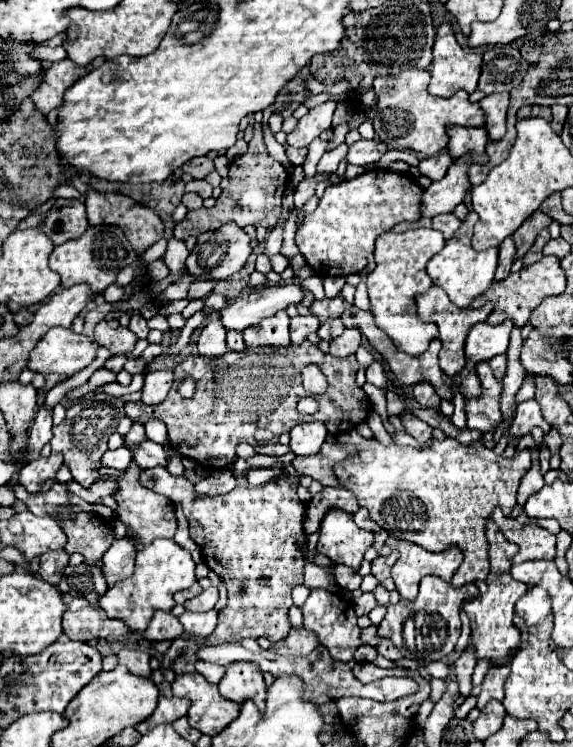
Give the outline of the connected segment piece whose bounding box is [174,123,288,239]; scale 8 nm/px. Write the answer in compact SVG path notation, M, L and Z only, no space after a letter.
M256 123L254 125L254 139L248 143L248 151L238 157L230 165L230 185L222 191L222 195L216 199L216 205L212 209L198 209L198 211L188 211L184 221L176 223L174 237L178 239L188 239L192 235L200 235L206 231L214 231L230 221L234 221L238 227L246 225L262 225L266 229L276 227L282 211L282 195L288 185L288 171L268 155L264 137L262 137L262 127Z

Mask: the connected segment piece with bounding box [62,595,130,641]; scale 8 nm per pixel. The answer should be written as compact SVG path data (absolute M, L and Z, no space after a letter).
M64 595L64 603L68 605L68 611L64 613L62 627L70 639L94 641L102 637L130 637L130 631L124 623L116 621L116 627L110 627L104 611L100 607L92 607L86 599Z

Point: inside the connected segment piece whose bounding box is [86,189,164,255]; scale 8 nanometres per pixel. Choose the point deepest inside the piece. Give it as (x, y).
(142, 226)

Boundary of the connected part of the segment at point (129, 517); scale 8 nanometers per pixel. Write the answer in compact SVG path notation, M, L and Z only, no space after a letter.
M130 463L130 467L126 469L124 477L118 479L118 485L120 489L116 491L114 499L118 501L118 509L116 509L116 515L122 519L122 523L128 527L128 535L134 537L140 545L150 545L154 539L172 539L174 533L176 533L176 515L174 515L174 503L164 497L164 495L158 495L146 487L140 485L138 481L138 475L140 475L140 467L136 467L136 463Z

